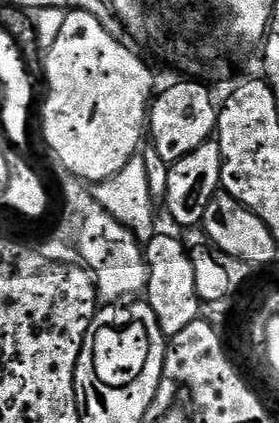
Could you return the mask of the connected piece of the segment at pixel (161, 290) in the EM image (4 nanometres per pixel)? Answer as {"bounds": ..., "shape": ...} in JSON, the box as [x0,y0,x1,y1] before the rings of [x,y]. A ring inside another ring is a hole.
{"bounds":[145,233,201,340],"shape":[[[156,233],[155,238],[145,243],[147,255],[147,289],[145,301],[153,308],[157,324],[164,338],[170,340],[189,324],[200,321],[201,299],[197,292],[197,280],[193,276],[193,264],[188,247],[171,234]]]}

